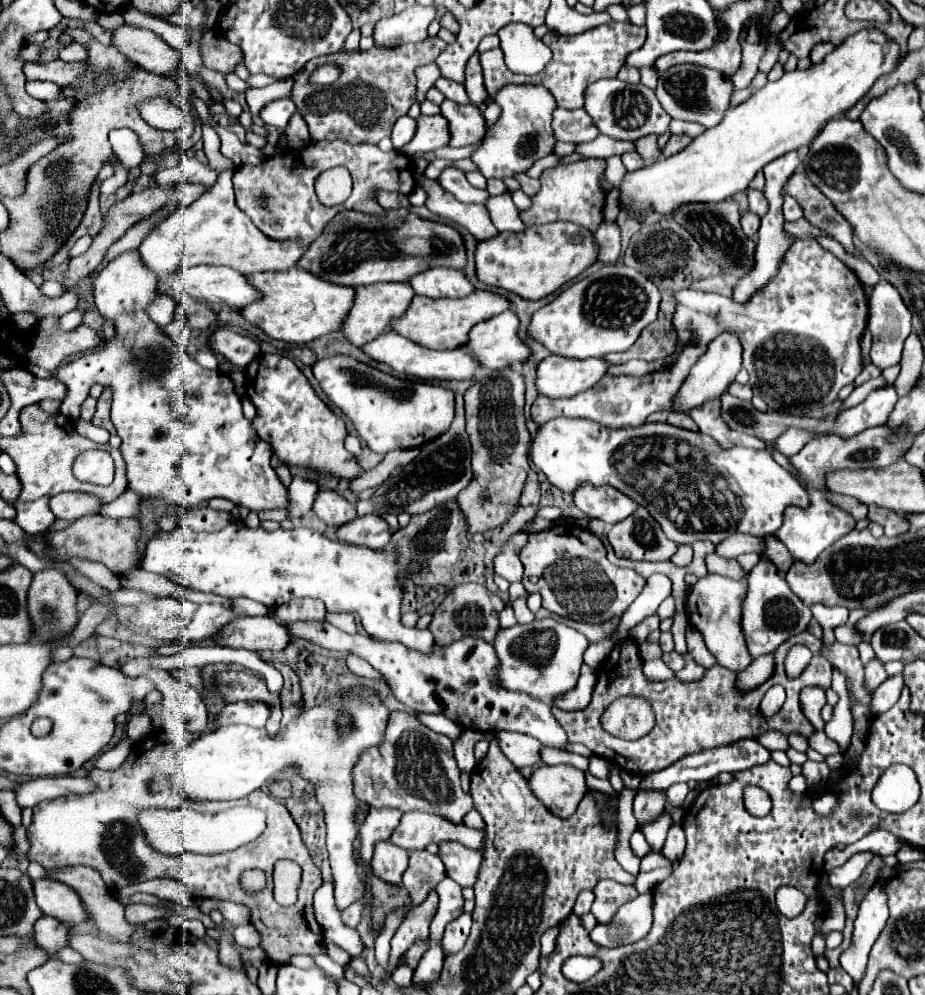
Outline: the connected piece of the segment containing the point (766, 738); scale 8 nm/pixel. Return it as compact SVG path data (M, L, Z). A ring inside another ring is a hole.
M767 731L759 737L759 743L763 747L767 747L769 751L787 751L789 749L789 743L787 743L787 737L779 731Z

